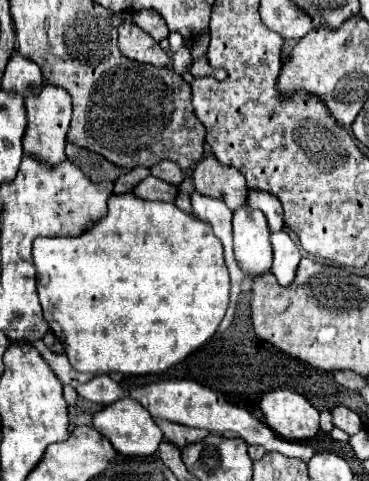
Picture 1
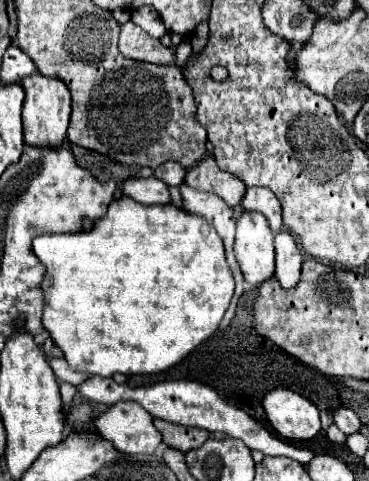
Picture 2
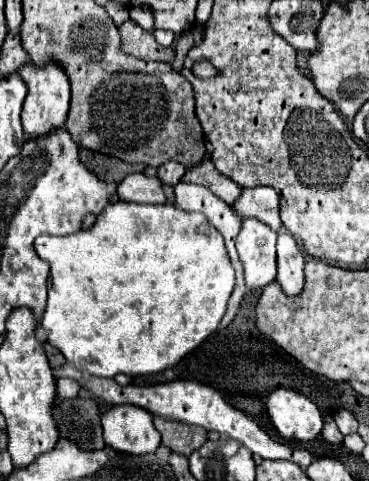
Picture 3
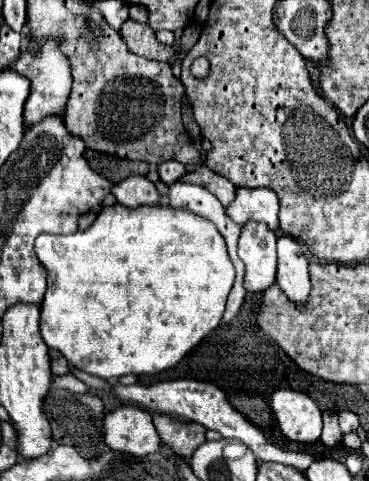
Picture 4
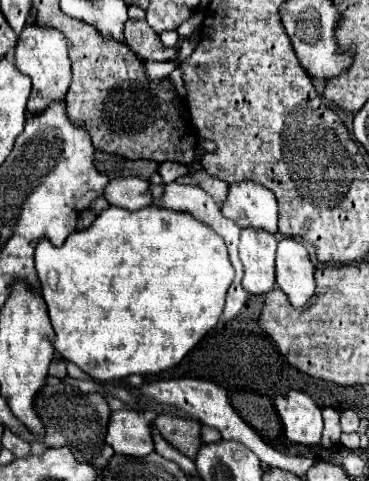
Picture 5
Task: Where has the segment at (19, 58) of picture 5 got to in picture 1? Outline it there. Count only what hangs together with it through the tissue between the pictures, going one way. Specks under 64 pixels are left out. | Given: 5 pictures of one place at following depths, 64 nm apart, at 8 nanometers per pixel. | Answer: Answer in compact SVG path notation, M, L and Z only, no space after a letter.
M46 84L40 94L28 96L26 98L26 112L28 112L28 128L24 134L24 152L36 160L40 160L46 166L58 166L62 160L66 160L64 146L66 146L66 132L70 124L70 114L72 114L72 104L70 104L70 94L62 88L54 88Z

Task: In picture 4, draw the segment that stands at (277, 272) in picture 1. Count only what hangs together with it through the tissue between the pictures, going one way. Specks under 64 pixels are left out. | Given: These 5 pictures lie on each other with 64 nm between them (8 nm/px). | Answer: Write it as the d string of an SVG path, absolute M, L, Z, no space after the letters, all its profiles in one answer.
M292 236L278 238L278 274L276 284L292 302L304 302L310 294L308 260L302 246Z

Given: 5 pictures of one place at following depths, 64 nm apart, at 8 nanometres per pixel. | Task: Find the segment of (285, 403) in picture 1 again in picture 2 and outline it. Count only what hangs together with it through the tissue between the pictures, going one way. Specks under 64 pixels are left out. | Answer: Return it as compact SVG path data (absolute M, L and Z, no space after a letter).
M276 388L262 400L270 426L286 440L310 440L321 430L320 411L304 396Z

